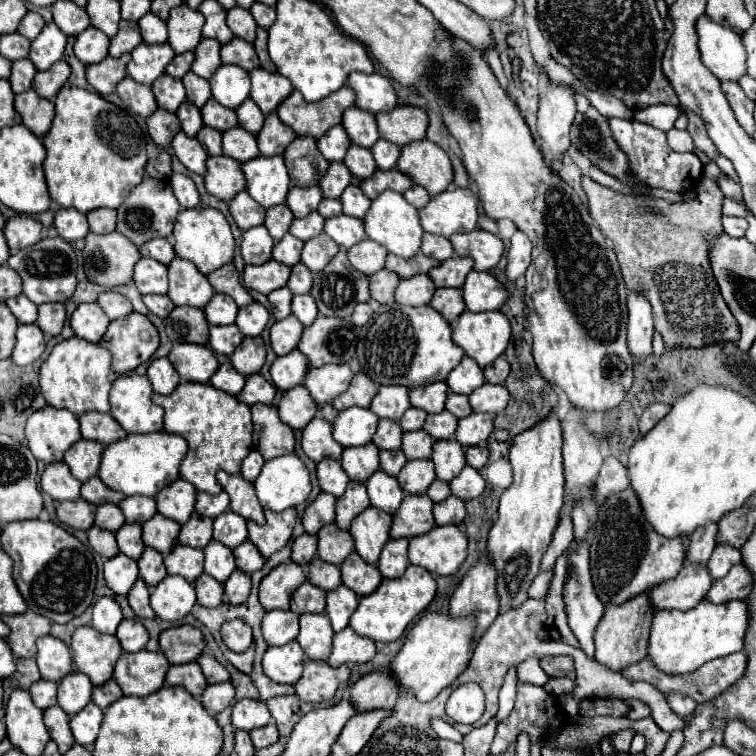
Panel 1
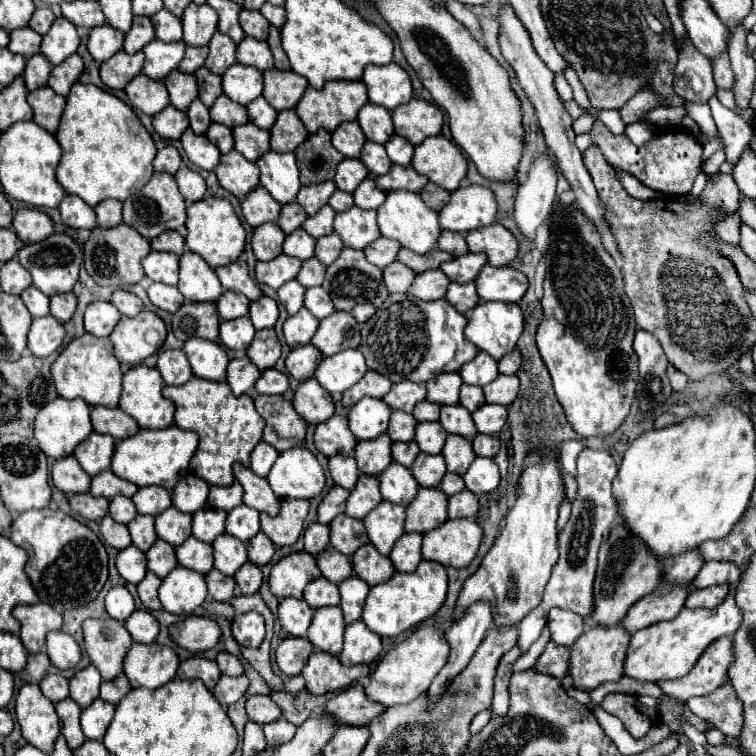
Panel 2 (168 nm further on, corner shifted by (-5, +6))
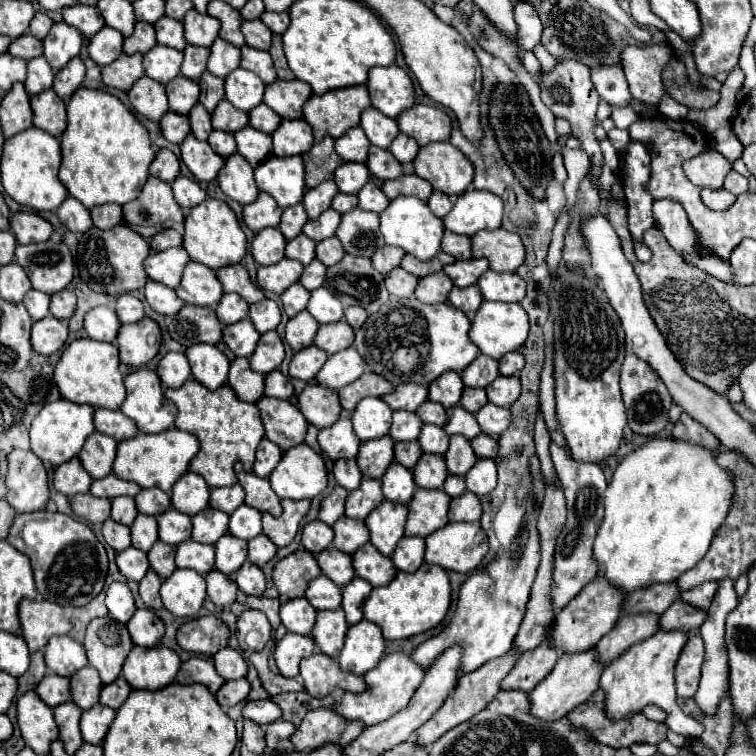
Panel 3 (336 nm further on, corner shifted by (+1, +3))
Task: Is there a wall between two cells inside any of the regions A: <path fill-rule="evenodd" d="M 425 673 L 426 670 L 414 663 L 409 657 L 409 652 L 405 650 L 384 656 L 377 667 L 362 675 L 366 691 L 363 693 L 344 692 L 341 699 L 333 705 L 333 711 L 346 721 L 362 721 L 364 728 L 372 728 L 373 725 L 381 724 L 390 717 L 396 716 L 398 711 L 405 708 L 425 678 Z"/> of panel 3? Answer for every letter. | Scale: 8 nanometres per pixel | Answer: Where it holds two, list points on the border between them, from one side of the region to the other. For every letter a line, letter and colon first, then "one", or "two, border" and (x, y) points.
A: one

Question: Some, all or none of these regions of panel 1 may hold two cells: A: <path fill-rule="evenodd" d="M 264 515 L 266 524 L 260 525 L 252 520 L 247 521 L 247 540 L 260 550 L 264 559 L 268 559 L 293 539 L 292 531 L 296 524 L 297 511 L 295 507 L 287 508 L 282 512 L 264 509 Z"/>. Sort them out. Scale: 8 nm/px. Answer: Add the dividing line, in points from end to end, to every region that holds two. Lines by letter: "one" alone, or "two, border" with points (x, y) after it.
A: one

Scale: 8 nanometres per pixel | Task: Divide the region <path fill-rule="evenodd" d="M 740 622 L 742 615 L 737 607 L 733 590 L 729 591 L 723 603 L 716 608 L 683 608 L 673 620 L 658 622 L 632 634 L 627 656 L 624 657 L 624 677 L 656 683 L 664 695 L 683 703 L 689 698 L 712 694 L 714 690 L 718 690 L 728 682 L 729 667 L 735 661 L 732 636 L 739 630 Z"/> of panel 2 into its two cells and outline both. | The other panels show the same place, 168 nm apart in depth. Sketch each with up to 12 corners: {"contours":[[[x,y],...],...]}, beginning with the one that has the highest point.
{"contours":[[[733,590],[716,608],[683,608],[632,634],[624,677],[682,678],[735,635]],[[732,637],[713,642],[686,676],[657,681],[685,703],[728,682]]]}

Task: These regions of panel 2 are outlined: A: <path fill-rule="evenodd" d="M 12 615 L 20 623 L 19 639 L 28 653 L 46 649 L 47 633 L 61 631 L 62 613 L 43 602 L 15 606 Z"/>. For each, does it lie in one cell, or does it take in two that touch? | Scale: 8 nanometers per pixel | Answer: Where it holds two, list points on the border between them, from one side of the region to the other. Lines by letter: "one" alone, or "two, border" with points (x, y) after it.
A: one

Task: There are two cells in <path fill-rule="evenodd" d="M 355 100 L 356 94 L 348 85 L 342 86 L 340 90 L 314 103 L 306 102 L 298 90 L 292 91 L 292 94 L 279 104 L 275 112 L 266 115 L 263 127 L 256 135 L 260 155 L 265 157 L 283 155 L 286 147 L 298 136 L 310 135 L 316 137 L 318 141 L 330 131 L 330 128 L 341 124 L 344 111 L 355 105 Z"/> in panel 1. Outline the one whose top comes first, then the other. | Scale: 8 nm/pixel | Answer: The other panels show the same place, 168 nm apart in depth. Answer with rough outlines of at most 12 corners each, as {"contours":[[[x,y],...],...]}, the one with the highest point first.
{"contours":[[[345,85],[318,102],[298,90],[275,110],[298,136],[316,141],[341,124],[356,94]],[[276,112],[256,135],[260,155],[283,155],[297,137]]]}

